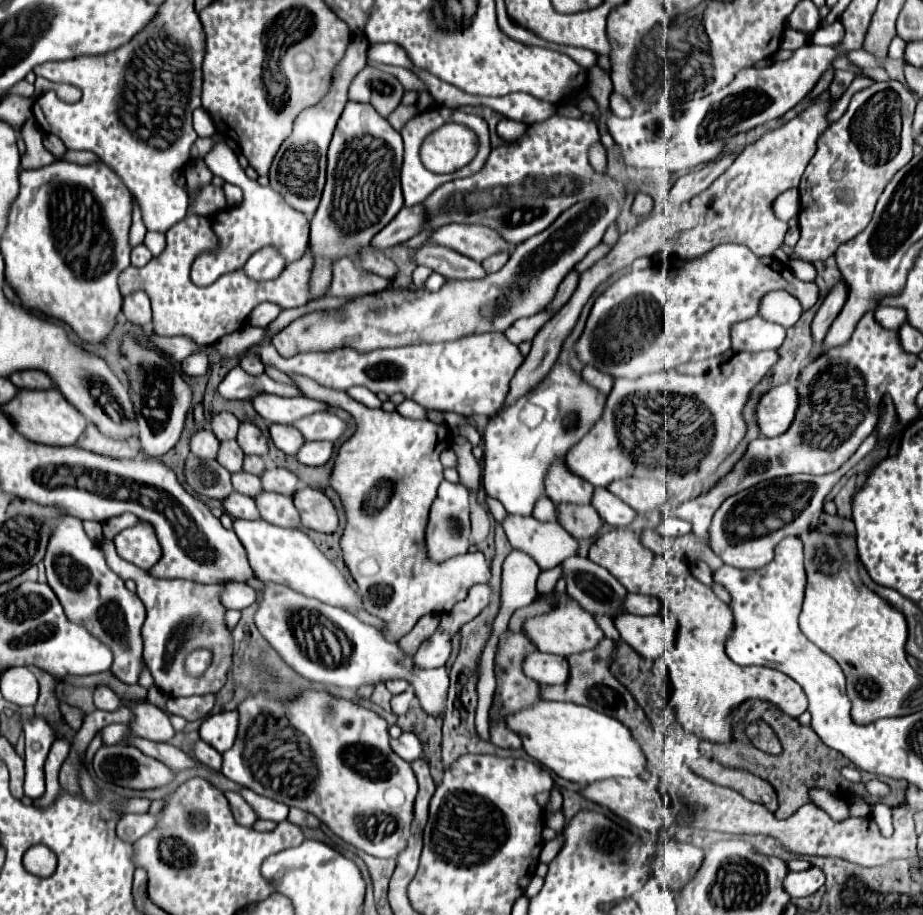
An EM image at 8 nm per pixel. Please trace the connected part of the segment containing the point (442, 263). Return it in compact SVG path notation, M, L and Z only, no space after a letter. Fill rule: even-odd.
M423 245L415 253L415 263L431 267L447 279L483 279L487 275L481 263L439 245Z

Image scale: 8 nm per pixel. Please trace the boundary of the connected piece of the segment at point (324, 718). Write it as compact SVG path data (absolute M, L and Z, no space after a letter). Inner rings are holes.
M305 691L299 699L291 701L291 703L281 703L269 695L263 695L263 693L257 693L257 695L249 695L241 705L239 705L239 715L241 715L241 725L239 725L239 735L235 739L235 745L223 753L223 767L221 767L221 773L243 785L243 787L251 787L255 793L263 795L263 797L269 797L269 799L277 799L281 803L287 803L289 807L303 807L305 811L311 811L313 815L321 817L321 821L335 833L339 835L343 841L355 845L357 849L373 855L373 857L383 857L383 859L397 859L401 855L401 851L405 849L409 837L411 837L411 825L413 825L413 803L415 803L415 797L417 797L417 777L411 769L411 763L407 763L405 759L401 759L389 745L389 731L387 731L387 723L385 719L381 719L377 713L369 711L369 709L363 709L351 701L345 701L345 699L335 699L331 697L329 693L319 693L319 691ZM287 727L291 727L295 731L295 741L291 741L287 737ZM287 743L295 743L295 745L307 745L307 751L297 751L297 753L287 753Z

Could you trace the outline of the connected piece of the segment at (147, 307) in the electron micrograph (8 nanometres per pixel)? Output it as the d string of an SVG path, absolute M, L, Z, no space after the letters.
M145 291L129 293L123 299L123 313L135 325L147 325L147 323L151 323L151 303L149 303L149 295Z

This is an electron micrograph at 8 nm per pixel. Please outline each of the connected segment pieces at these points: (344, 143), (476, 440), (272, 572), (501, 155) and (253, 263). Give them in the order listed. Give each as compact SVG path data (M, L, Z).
M349 101L345 105L345 111L337 123L333 141L329 145L329 167L327 167L327 183L323 189L321 203L311 219L311 239L313 239L313 255L315 265L309 281L309 293L313 295L311 301L317 301L327 295L331 279L327 279L327 271L331 271L331 265L341 257L351 257L355 251L365 247L373 235L377 235L403 207L403 195L401 195L401 163L403 163L403 141L401 135L389 125L387 119L383 119L371 105Z
M463 425L461 429L459 429L459 435L463 435L463 437L467 437L469 441L471 441L471 445L475 447L475 445L481 445L483 441L481 441L481 435L479 435L479 431L473 427L473 425Z
M235 519L233 529L247 551L251 569L257 579L287 585L307 597L319 599L319 601L335 605L335 607L357 609L361 605L359 591L353 589L353 585L341 575L341 571L335 567L335 563L329 561L319 551L319 547L309 539L309 535L303 533L301 529L277 527L263 519L257 519L257 521Z
M553 113L549 119L529 125L517 141L495 147L483 171L435 189L421 203L427 215L425 229L437 229L449 223L485 225L497 231L507 243L523 243L545 231L571 205L623 187L611 177L593 171L589 149L599 141L597 123L589 119L571 119Z
M265 247L263 251L257 251L243 265L243 273L253 281L275 279L275 277L281 275L283 269L285 269L283 257L279 255L279 251L275 251L271 247Z

